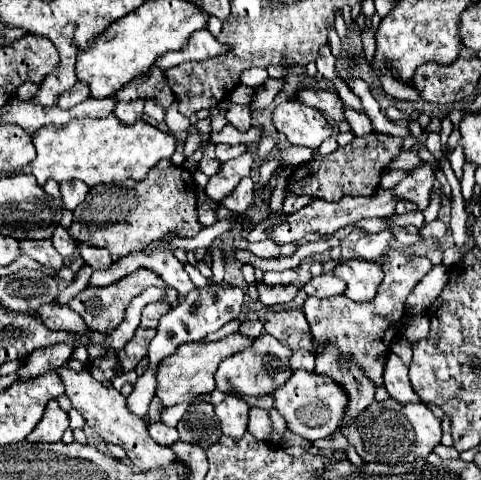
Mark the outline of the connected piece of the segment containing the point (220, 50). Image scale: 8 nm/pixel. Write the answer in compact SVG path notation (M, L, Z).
M198 30L198 32L194 32L194 36L188 40L188 44L182 50L168 52L166 56L162 56L156 62L156 66L172 68L172 66L184 64L188 60L206 60L206 58L214 58L214 56L224 56L226 52L230 52L230 44L218 42L208 30Z

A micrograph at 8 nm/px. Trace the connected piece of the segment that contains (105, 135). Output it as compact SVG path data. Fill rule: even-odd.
M116 116L106 118L72 118L64 126L46 126L40 128L32 142L36 146L36 158L22 172L34 174L42 186L48 178L56 182L64 180L82 180L88 186L120 180L142 180L162 158L170 158L176 150L176 138L170 132L158 130L148 124L144 118L138 118L134 124L122 124Z

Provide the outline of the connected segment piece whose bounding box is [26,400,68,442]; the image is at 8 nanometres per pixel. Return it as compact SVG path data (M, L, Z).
M56 400L46 404L44 416L34 428L34 432L26 438L28 442L60 442L64 430L68 428L68 414L58 406Z

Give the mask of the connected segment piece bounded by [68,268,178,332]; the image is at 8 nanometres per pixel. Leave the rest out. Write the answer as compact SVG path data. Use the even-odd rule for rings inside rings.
M138 268L138 272L132 272L130 276L118 280L112 286L106 286L106 288L86 288L86 290L82 290L82 300L74 300L72 298L68 304L70 304L70 308L74 312L78 312L82 316L82 320L86 322L88 328L98 330L98 332L110 332L112 328L116 328L124 320L124 312L126 312L128 304L132 302L132 298L136 298L142 290L146 290L150 286L158 286L158 288L164 290L164 302L166 304L176 302L178 292L174 292L174 288L164 286L162 280L160 280L160 276L154 276L154 272L150 272L148 268Z

